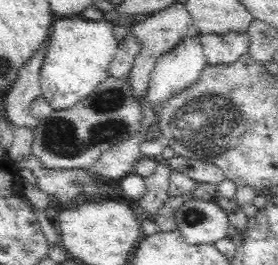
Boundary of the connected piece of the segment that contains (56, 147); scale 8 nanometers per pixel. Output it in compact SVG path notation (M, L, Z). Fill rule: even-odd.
M128 76L121 79L106 77L85 99L64 110L54 110L49 117L38 121L33 132L31 154L46 169L91 169L100 156L115 144L139 134L144 119L140 99L132 92Z

